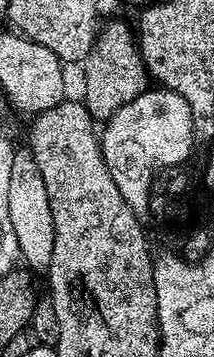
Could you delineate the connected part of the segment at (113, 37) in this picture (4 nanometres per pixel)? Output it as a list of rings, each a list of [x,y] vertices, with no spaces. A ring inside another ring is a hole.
[[[116,19],[99,28],[96,44],[92,52],[82,64],[84,70],[84,91],[92,95],[90,110],[97,120],[107,120],[113,112],[126,105],[138,94],[142,94],[150,87],[148,68],[144,66],[144,59],[140,56],[137,36],[123,23]]]

